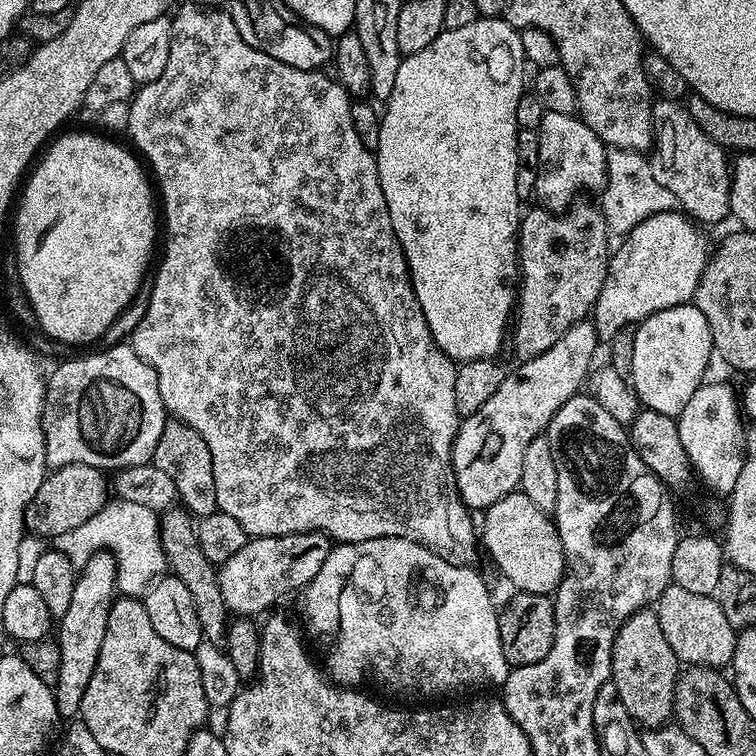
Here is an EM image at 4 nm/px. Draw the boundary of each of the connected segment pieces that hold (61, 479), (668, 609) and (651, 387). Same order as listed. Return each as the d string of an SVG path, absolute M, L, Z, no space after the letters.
M71 464L49 471L44 477L42 486L38 490L34 501L34 516L36 512L36 528L41 532L41 537L49 536L55 538L82 526L82 522L90 522L94 514L98 514L104 509L105 504L110 500L110 480L101 469L85 464Z
M670 583L662 590L654 607L658 626L662 626L662 634L666 634L666 642L670 642L670 650L674 650L681 665L721 670L731 665L738 632L730 626L730 618L726 618L716 596L694 594L683 586Z
M695 303L679 304L666 310L658 310L658 314L650 314L646 319L635 325L636 337L634 338L634 366L630 383L636 391L643 407L650 410L658 410L658 414L667 416L679 416L682 406L690 402L694 390L705 383L704 371L708 363L714 360L714 349L712 346L712 328L708 319L702 314L702 310L696 308Z

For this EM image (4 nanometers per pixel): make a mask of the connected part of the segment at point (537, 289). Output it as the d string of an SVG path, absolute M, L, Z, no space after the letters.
M580 203L561 213L535 206L521 217L517 237L521 276L514 330L519 361L545 353L570 326L587 319L605 284L610 259L608 226L597 205Z

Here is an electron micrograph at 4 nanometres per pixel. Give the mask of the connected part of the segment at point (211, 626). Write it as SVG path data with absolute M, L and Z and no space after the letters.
M173 506L160 516L160 541L171 575L178 577L182 586L190 590L190 598L194 598L194 610L204 631L204 640L223 645L228 634L230 613L222 598L218 568L210 562L210 558L206 558L206 554L202 554L202 546L198 546L196 537L196 524L183 507Z

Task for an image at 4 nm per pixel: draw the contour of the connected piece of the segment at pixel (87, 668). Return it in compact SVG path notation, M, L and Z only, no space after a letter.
M95 552L90 562L86 562L83 568L79 569L74 598L70 598L70 607L58 620L61 661L54 691L56 709L62 718L76 718L80 715L82 694L86 694L86 686L94 675L94 666L98 666L98 650L102 650L102 638L106 638L106 622L110 618L112 601L117 599L117 596L116 559L110 552Z

